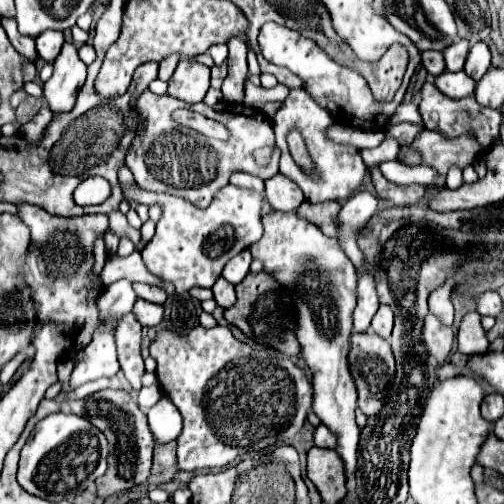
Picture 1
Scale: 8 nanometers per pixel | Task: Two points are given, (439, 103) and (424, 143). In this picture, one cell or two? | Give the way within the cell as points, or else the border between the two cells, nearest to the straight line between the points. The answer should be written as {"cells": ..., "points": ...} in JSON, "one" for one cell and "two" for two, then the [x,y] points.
{"cells":"two","points":[[425,128],[437,131],[440,135],[449,138],[472,134],[485,150]]}

